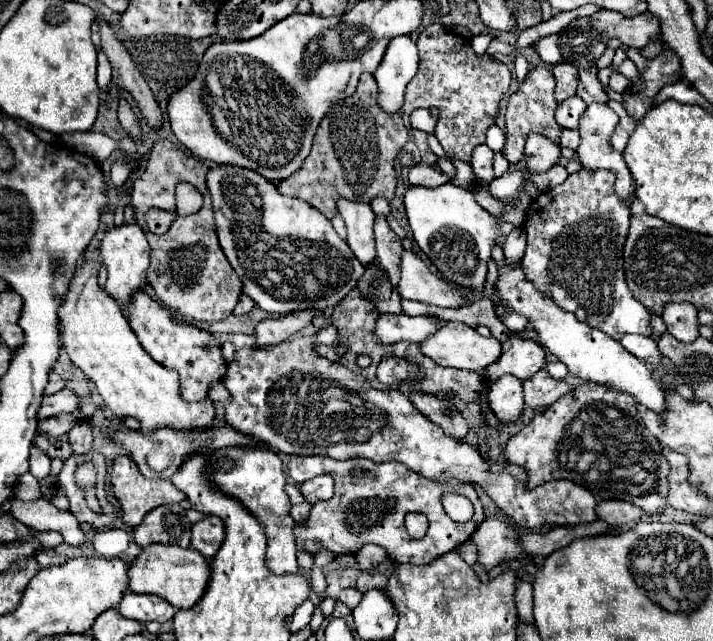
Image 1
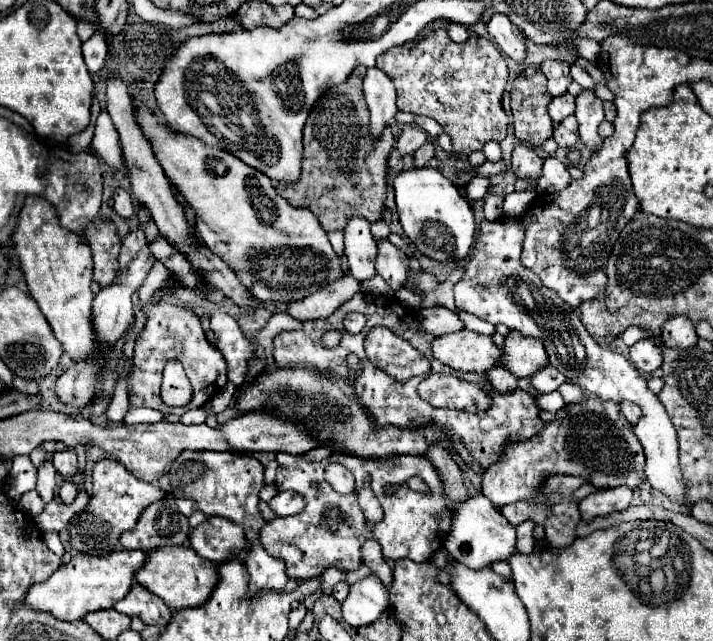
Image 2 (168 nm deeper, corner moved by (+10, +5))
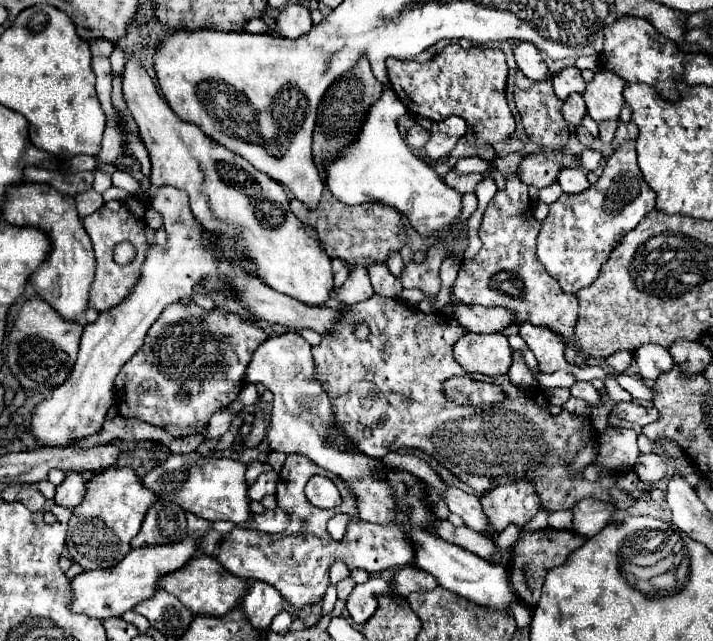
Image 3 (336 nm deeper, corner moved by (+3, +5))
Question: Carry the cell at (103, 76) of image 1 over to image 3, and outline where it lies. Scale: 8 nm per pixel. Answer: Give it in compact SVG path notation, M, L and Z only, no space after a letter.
M97 39L91 43L91 53L93 55L101 55L101 57L109 57L113 51L113 43L107 43L105 39Z

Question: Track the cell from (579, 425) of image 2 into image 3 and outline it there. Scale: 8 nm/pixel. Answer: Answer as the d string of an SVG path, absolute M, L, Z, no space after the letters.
M515 481L499 485L481 497L483 513L491 523L491 537L515 523L519 529L529 523L541 507L541 499L535 493L533 483Z

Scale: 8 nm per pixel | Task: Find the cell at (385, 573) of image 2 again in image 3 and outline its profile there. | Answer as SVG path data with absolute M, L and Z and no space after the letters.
M407 565L407 567L399 569L399 571L395 571L393 585L395 585L395 591L405 597L405 595L409 595L413 591L431 591L431 589L437 587L437 581L435 581L433 575Z

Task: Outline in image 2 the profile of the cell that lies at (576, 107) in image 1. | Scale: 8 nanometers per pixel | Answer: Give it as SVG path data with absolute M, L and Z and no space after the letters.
M564 93L564 95L558 95L558 97L554 97L550 101L548 113L550 113L552 121L560 123L562 119L566 119L566 117L570 117L574 113L574 105L576 105L574 103L574 97L570 93Z

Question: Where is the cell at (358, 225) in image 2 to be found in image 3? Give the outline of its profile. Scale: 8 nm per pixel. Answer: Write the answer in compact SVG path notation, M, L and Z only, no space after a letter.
M371 265L369 277L371 277L371 283L373 283L375 295L387 297L387 299L399 299L403 287L401 287L399 279L393 277L385 265Z

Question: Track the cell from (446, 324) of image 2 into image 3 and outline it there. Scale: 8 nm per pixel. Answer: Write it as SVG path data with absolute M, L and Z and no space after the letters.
M455 305L455 319L467 327L467 331L471 333L501 333L503 329L507 329L509 325L515 323L515 313L507 311L507 307L481 307L481 305Z

